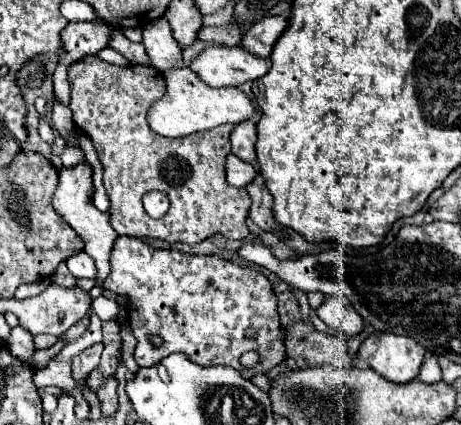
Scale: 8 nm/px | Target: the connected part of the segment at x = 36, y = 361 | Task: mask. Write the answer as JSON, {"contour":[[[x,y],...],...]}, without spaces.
{"contour":[[[59,339],[51,348],[46,348],[46,350],[36,350],[36,354],[32,356],[30,366],[32,366],[34,370],[42,370],[42,368],[54,358],[54,354],[58,354],[66,344],[66,342]]]}

